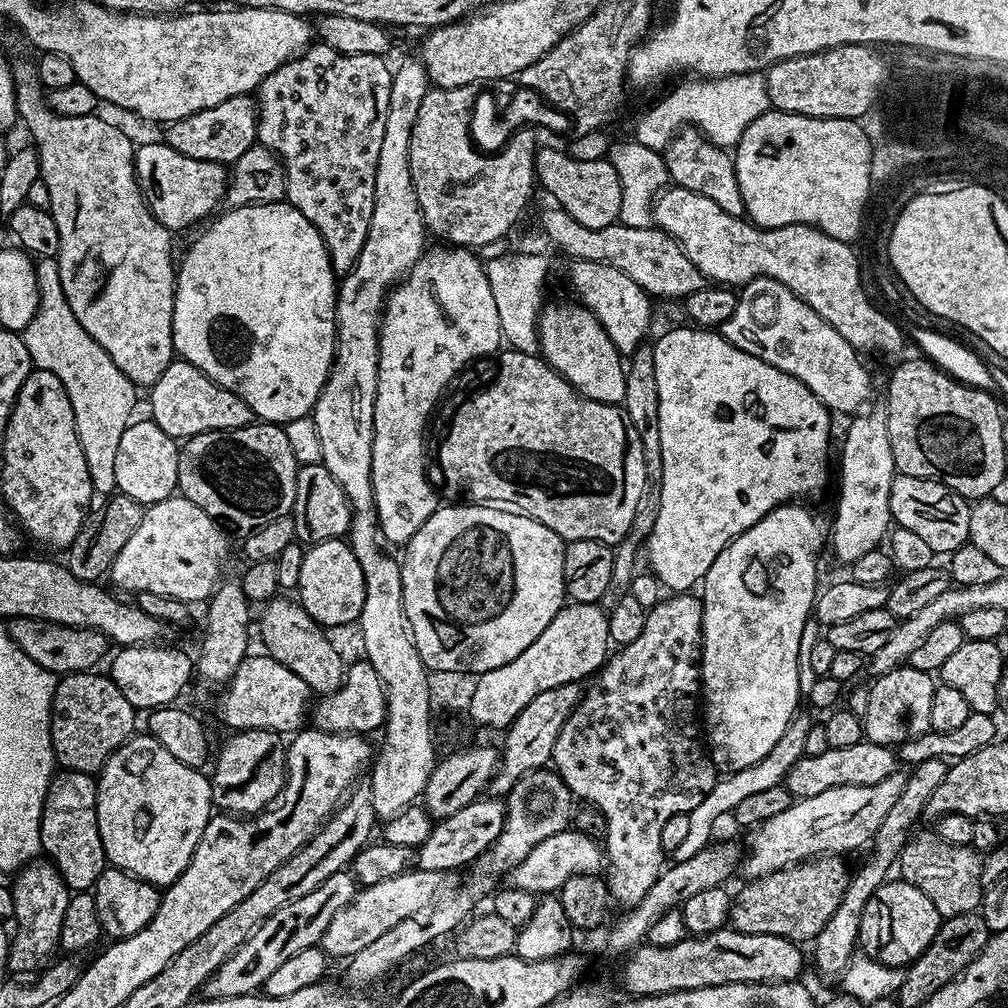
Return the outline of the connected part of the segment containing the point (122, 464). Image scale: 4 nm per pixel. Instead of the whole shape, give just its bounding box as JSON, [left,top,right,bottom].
[114,419,180,506]

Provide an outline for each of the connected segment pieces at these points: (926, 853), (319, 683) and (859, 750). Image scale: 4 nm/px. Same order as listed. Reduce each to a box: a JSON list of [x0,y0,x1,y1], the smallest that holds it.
[[899,830,982,918],[258,598,346,695],[783,739,898,798]]

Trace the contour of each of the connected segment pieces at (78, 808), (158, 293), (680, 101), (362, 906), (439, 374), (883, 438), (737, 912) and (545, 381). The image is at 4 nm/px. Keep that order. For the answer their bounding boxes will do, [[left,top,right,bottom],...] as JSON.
[[40,770,106,892],[22,99,177,386],[633,71,771,153],[319,870,442,958],[372,246,502,545],[830,410,898,566],[728,854,850,942],[440,350,646,546]]

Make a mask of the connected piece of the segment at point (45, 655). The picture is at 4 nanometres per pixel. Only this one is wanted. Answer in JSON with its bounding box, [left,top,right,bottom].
[6,617,110,674]

